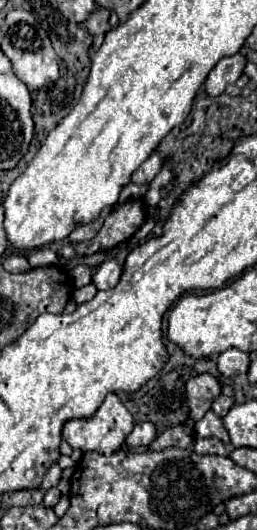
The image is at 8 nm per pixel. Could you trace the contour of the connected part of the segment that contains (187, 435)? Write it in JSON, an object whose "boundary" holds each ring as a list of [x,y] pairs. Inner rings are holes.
{"boundary":[[[176,425],[170,427],[166,433],[160,433],[156,437],[156,441],[152,441],[150,449],[152,451],[160,451],[166,447],[178,447],[178,449],[188,449],[194,443],[194,427],[190,425]]]}

